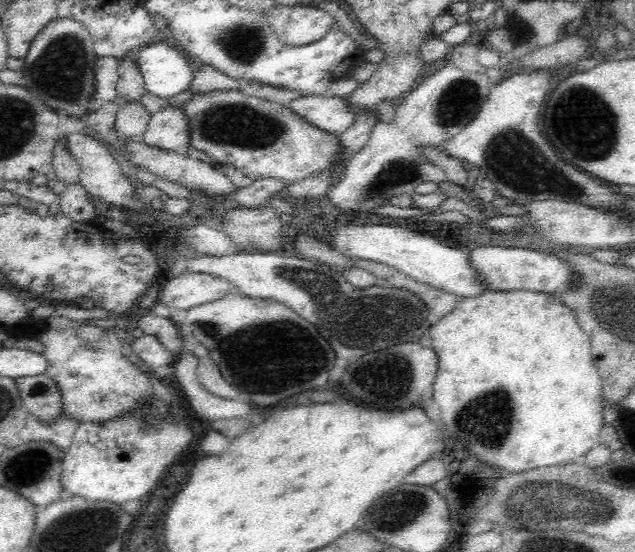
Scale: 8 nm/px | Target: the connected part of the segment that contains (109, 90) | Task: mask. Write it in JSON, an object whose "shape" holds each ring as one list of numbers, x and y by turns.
{"shape":[[97,57,95,62,95,96,94,102,114,101,117,95,119,80,118,67,121,60,117,58]]}

